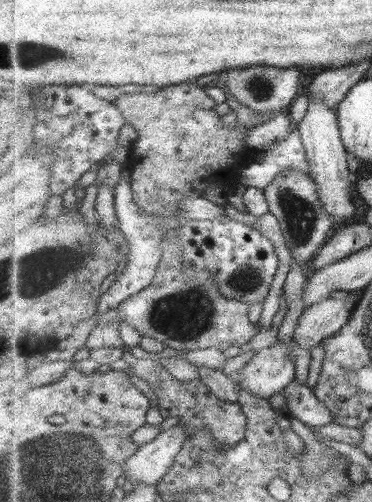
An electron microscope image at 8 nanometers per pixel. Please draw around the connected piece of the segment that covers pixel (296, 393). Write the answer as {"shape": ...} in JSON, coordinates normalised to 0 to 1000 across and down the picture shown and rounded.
{"shape":[[[793,755],[763,777],[763,785],[772,793],[780,827],[804,833],[820,845],[855,853],[906,841],[895,817],[831,771],[831,755],[820,763]]]}

